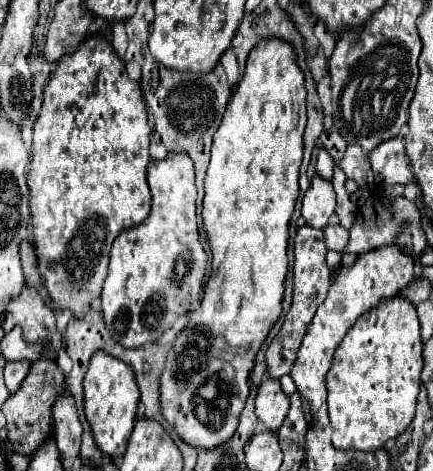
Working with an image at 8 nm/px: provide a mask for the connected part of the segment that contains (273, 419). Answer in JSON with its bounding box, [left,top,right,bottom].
[255,379,289,431]

